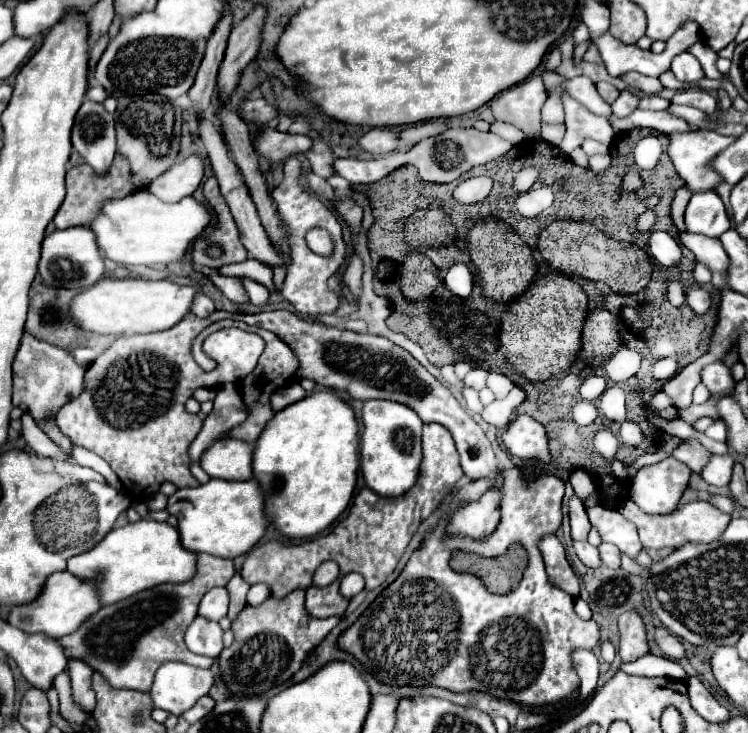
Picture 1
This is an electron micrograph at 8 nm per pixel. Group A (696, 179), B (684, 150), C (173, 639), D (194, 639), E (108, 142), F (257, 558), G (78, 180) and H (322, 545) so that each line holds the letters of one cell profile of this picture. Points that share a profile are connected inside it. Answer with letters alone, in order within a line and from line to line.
A B
C
D
E
F H
G

